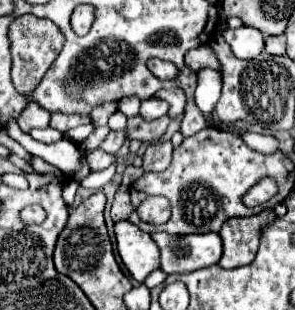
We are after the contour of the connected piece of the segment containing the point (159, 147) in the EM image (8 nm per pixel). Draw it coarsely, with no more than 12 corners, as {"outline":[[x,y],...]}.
{"outline":[[171,141],[150,144],[144,170],[164,172],[172,160]]}

